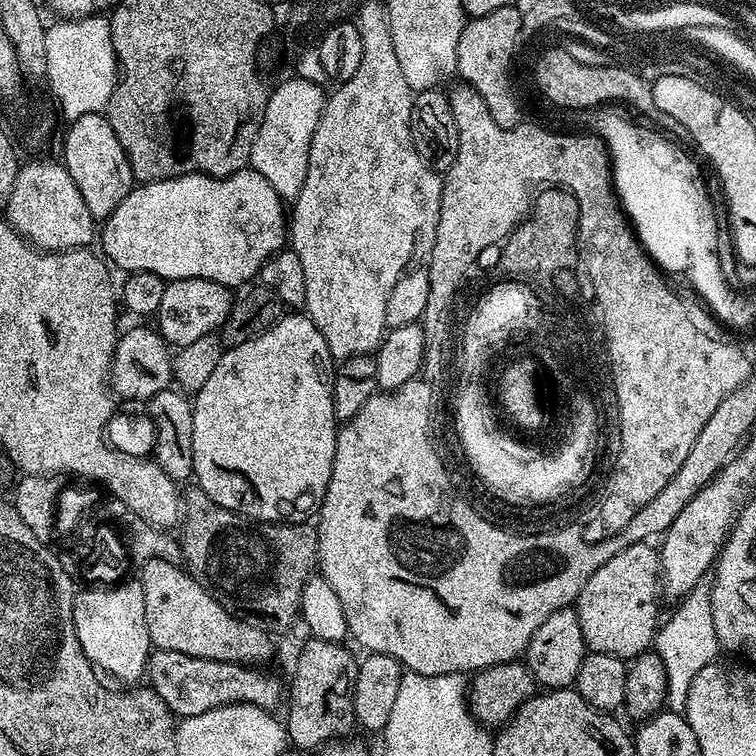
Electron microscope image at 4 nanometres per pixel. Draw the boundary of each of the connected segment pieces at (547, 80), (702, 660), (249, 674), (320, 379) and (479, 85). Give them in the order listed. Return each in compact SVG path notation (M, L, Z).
M556 46L546 49L537 58L536 84L546 99L562 108L596 110L601 106L611 105L608 104L611 100L617 100L620 104L629 104L630 107L637 108L645 116L643 119L653 120L648 122L655 125L661 133L672 138L684 136L684 128L678 126L678 122L674 122L670 114L662 114L662 110L658 110L658 105L654 103L654 94L648 96L651 83L629 69L617 68L614 65L583 65L582 62L575 61L563 46Z
M701 582L699 586L675 605L672 617L659 625L654 651L660 656L665 666L666 682L668 683L667 707L673 712L683 713L686 698L690 694L690 682L698 678L698 670L717 659L716 652L721 651L718 638L714 634L714 618L710 610L711 587Z
M157 649L149 655L146 680L174 716L186 718L205 713L224 704L254 704L275 709L280 698L279 680L258 666L230 663L228 660L194 658L178 651Z
M284 314L280 321L270 326L261 336L250 338L238 346L221 351L218 366L214 374L206 378L204 389L194 396L192 413L194 414L194 480L198 487L216 504L239 512L241 516L253 522L300 522L319 509L324 499L324 491L330 482L332 463L336 453L336 434L338 421L334 412L334 361L322 334L314 322L304 314Z
M513 3L490 10L490 14L471 17L464 25L462 38L458 38L455 75L480 95L482 102L486 102L486 110L490 110L490 118L503 128L514 128L522 120L511 80L512 55L516 52L516 43L520 44L522 40L522 22L520 11Z

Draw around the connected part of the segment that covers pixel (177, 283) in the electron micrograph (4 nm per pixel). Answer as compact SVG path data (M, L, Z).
M206 278L170 280L162 290L162 306L158 306L154 324L169 346L182 349L190 346L190 342L198 342L198 338L213 335L223 328L232 313L233 303L233 293L224 284Z

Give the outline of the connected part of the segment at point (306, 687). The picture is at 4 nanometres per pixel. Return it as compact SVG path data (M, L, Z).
M316 637L308 640L296 660L290 686L288 720L285 719L284 725L289 743L310 752L338 737L349 735L351 728L355 727L352 686L358 662L343 643Z

